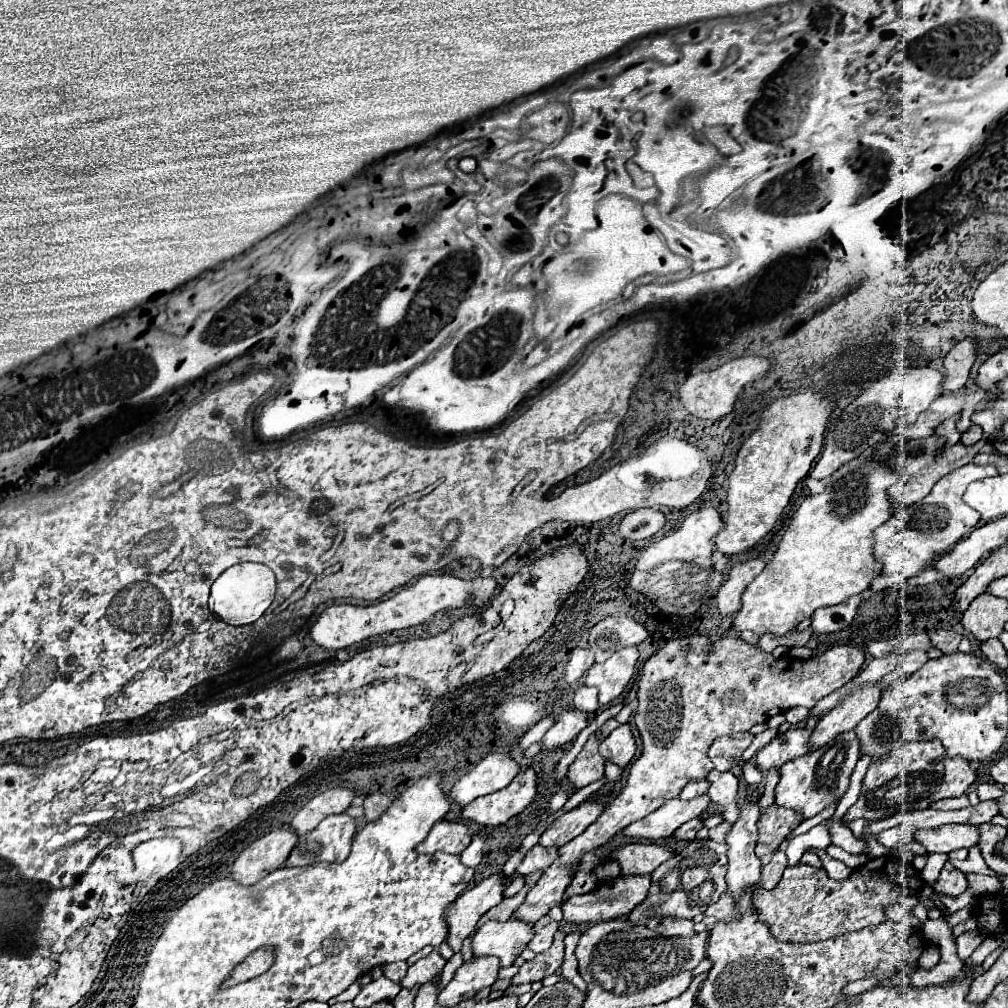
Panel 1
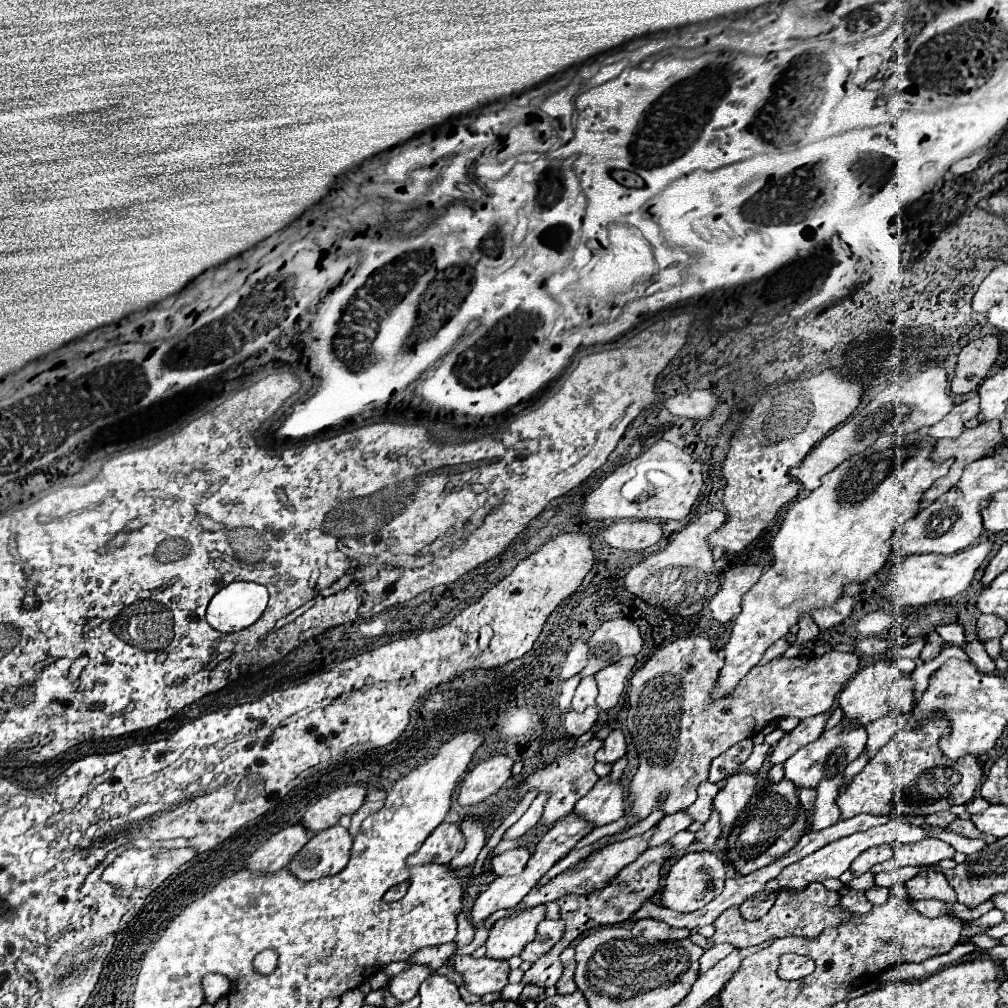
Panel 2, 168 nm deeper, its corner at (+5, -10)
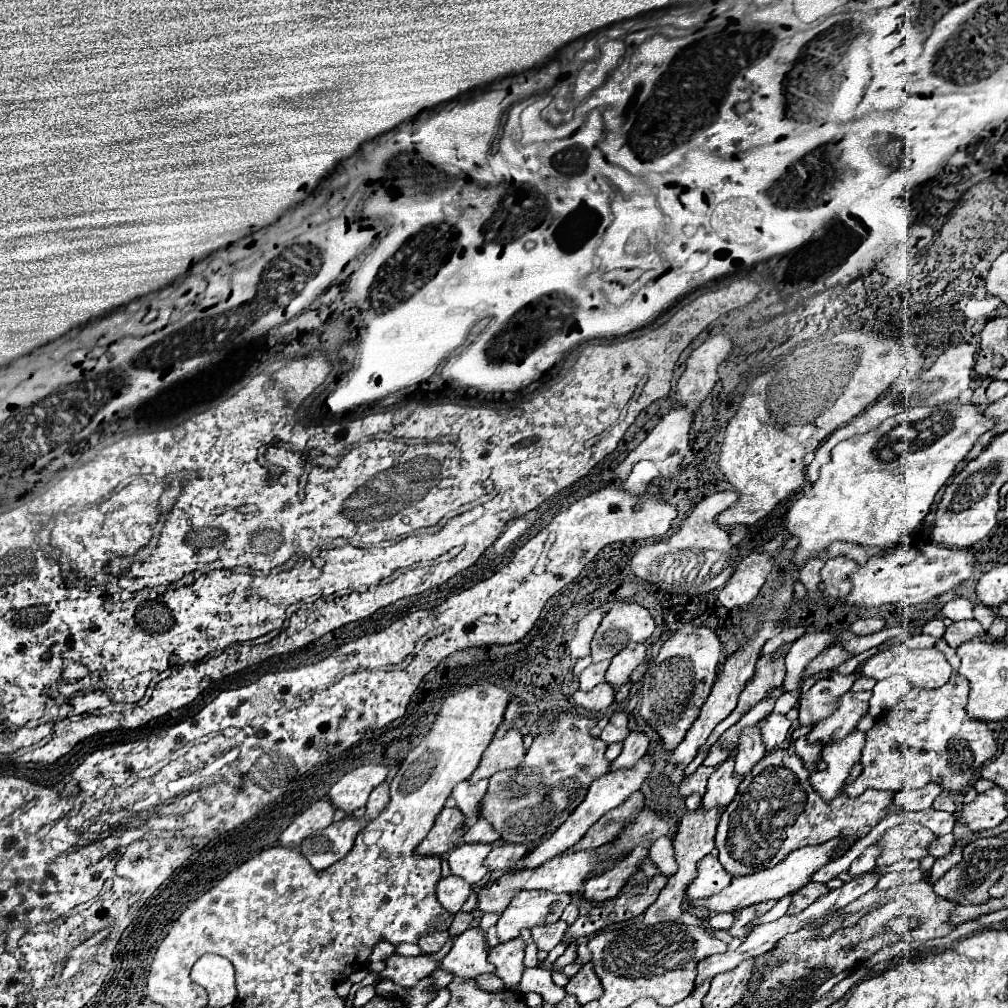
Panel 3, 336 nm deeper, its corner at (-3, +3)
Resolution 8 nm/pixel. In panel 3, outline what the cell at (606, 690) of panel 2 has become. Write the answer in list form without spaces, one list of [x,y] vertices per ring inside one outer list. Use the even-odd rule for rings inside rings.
[[[629,643],[611,659],[605,681],[611,683],[615,689],[625,685],[629,681],[629,675],[645,661],[645,651],[647,647],[643,643]]]

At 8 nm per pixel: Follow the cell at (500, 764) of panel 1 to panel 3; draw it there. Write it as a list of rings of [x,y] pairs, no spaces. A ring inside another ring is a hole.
[[[517,729],[507,731],[503,737],[495,737],[493,743],[487,747],[481,765],[471,775],[471,783],[477,783],[479,779],[489,779],[493,773],[517,767],[525,757],[523,747],[523,735]]]

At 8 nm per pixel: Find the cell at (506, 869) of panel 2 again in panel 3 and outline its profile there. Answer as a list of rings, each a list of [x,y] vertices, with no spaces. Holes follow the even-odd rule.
[[[499,843],[491,849],[491,853],[485,857],[485,867],[489,871],[509,871],[513,865],[517,865],[519,859],[523,859],[527,847],[525,845],[509,845],[509,843]]]

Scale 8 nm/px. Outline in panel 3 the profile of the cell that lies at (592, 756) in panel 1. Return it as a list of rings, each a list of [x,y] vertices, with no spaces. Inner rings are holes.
[[[563,714],[549,725],[547,731],[543,731],[539,737],[533,739],[533,745],[529,747],[525,761],[519,767],[513,767],[509,771],[501,771],[489,779],[489,787],[485,793],[485,799],[481,801],[481,817],[487,819],[493,829],[501,835],[505,843],[525,843],[531,845],[547,835],[553,833],[585,799],[589,783],[609,771],[609,761],[605,759],[607,743],[601,739],[591,737],[591,727],[597,721],[585,715]]]

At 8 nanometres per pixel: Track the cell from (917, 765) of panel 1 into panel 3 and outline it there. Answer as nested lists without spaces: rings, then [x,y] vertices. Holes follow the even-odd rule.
[[[953,673],[951,679],[937,689],[913,689],[909,691],[895,709],[887,711],[881,715],[875,725],[865,733],[865,747],[861,755],[861,765],[863,773],[845,787],[847,795],[857,797],[865,789],[887,789],[887,791],[901,791],[905,787],[925,787],[925,783],[935,781],[939,783],[945,791],[965,791],[973,777],[975,771],[981,769],[981,765],[987,759],[993,759],[997,753],[997,741],[993,737],[993,729],[987,723],[981,723],[979,719],[973,719],[967,715],[965,705],[967,705],[967,695],[969,695],[969,681]]]

